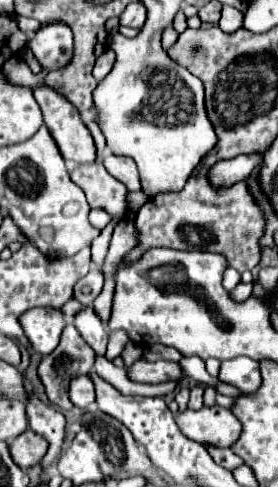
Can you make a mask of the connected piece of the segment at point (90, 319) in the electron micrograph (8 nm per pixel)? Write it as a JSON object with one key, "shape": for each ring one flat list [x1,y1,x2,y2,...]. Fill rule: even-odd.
{"shape":[[84,308,82,312,78,312,78,316,74,318,74,326,80,332,80,336,86,340,86,344,98,354,104,356,106,354,106,344,108,344,108,332,106,326,100,322,100,318,96,316,94,308]]}

